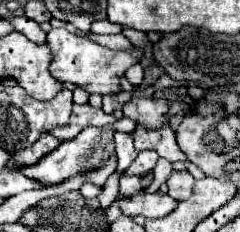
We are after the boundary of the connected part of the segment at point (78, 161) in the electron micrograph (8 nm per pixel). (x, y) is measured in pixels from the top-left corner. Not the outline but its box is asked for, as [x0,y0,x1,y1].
[20,117,136,186]

